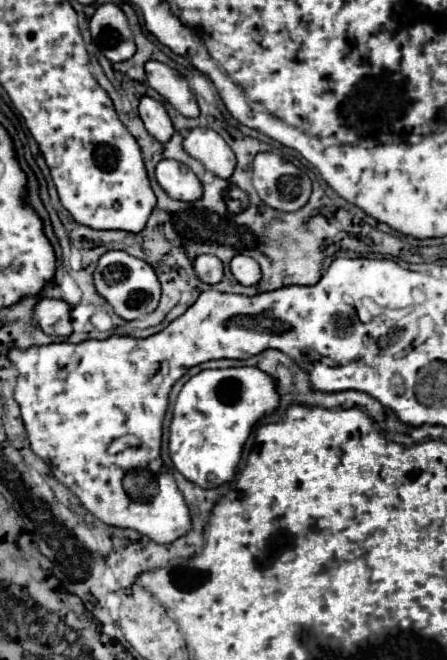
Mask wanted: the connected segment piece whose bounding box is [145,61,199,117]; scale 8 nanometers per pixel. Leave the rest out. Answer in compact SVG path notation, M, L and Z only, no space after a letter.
M159 61L145 63L145 75L151 89L155 89L167 103L171 103L181 115L197 117L199 105L195 93L189 89L187 81L169 65Z

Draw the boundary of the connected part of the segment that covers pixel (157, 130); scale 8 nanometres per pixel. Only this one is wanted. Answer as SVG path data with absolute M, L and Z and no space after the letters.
M141 97L139 101L139 117L145 125L145 129L155 137L159 139L161 143L169 141L169 137L173 135L173 125L171 125L171 119L165 111L165 105L159 103L157 99L153 97Z

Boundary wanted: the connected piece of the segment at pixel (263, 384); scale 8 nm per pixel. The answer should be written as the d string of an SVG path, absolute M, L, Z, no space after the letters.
M257 367L205 369L181 389L169 429L169 455L173 465L191 483L211 489L235 477L243 445L255 421L277 409L279 397L273 381Z

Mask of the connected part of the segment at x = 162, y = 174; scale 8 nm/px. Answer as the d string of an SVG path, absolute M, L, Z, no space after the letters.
M175 159L159 161L155 167L155 177L163 191L177 201L197 201L203 193L201 181L197 181L195 173Z

